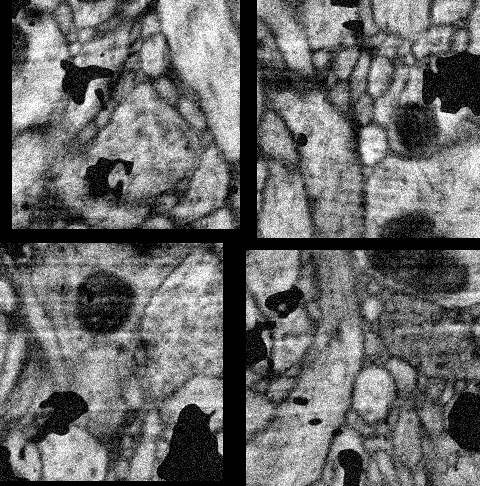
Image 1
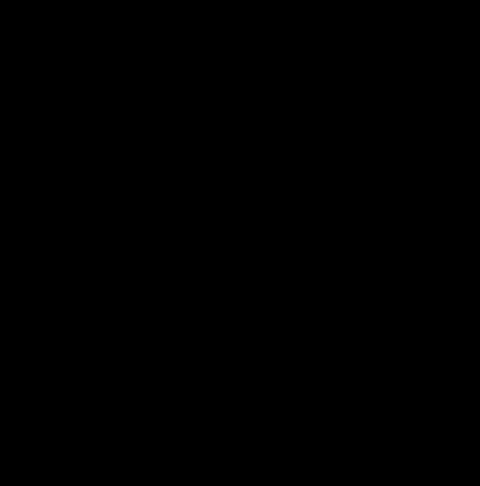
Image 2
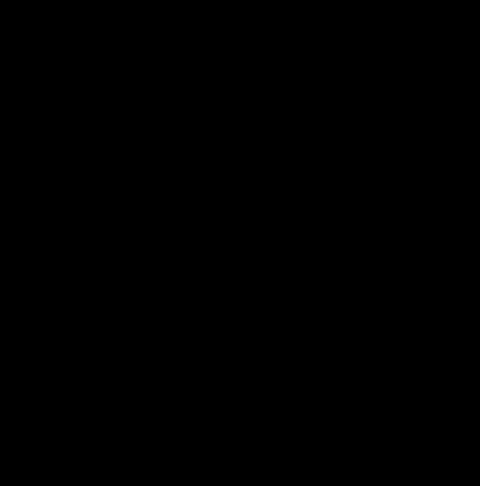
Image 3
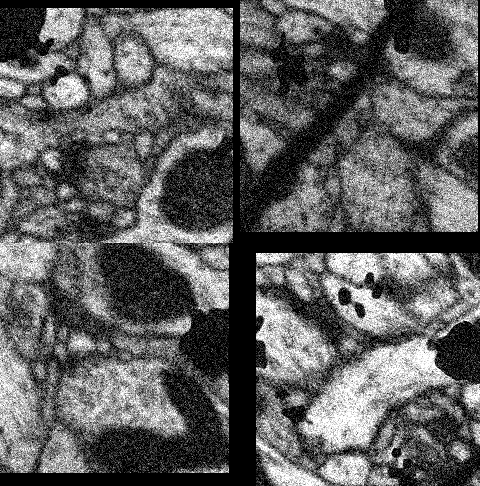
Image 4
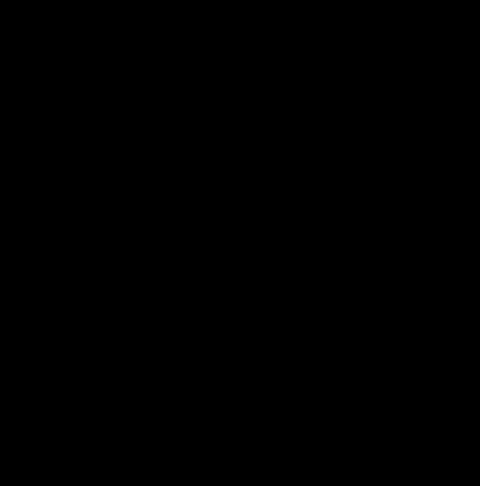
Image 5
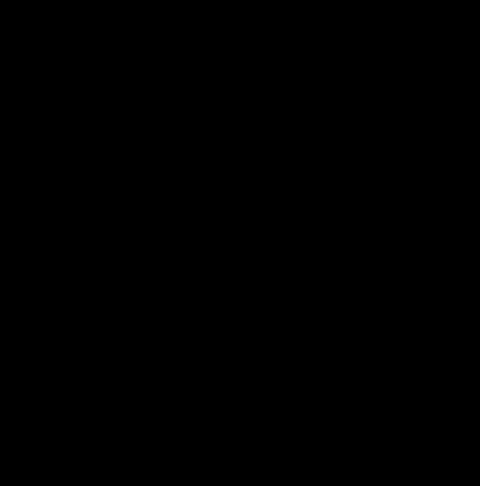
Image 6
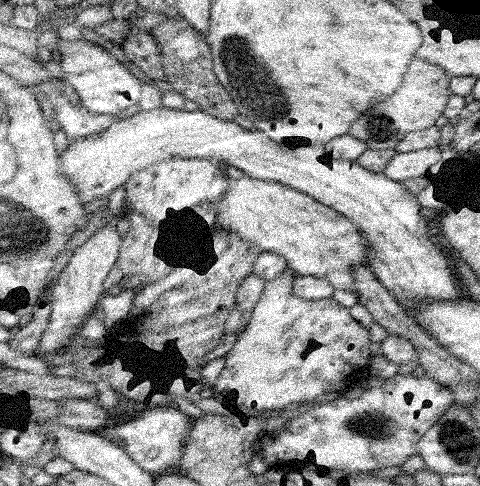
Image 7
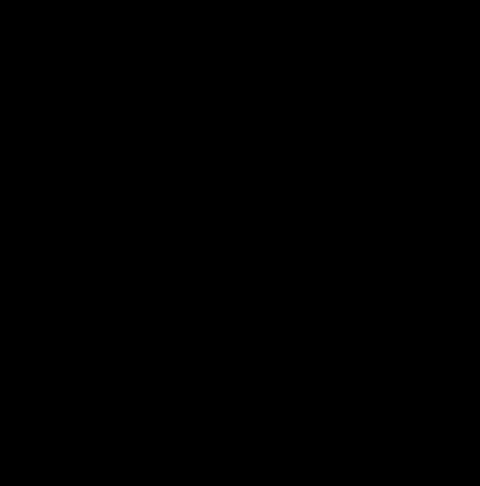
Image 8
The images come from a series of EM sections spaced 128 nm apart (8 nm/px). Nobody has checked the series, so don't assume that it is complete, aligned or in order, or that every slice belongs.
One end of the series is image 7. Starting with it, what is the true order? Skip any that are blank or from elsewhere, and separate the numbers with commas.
7, 1, 4

